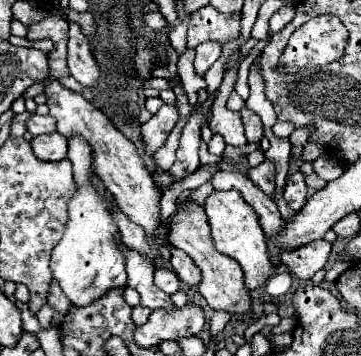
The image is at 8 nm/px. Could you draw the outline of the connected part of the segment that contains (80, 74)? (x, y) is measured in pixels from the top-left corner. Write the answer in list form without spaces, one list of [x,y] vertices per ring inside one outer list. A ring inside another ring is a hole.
[[[69,22],[69,44],[67,44],[67,64],[71,76],[81,86],[95,86],[99,84],[99,78],[103,76],[97,60],[91,56],[89,42],[81,34],[81,28],[77,22]]]

